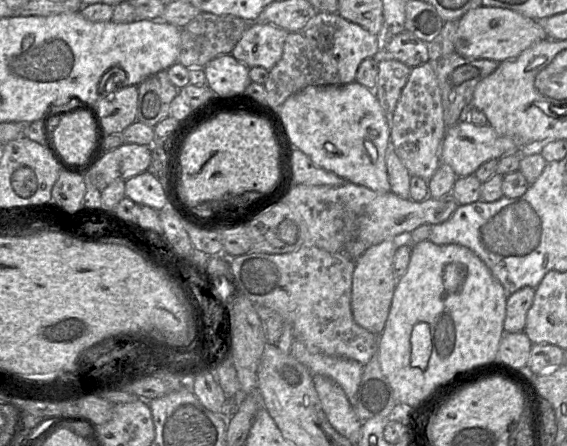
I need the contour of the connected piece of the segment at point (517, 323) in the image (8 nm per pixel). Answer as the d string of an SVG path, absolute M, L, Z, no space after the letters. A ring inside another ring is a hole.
M523 287L508 295L503 323L504 333L522 332L526 324L526 314L533 303L535 288Z

